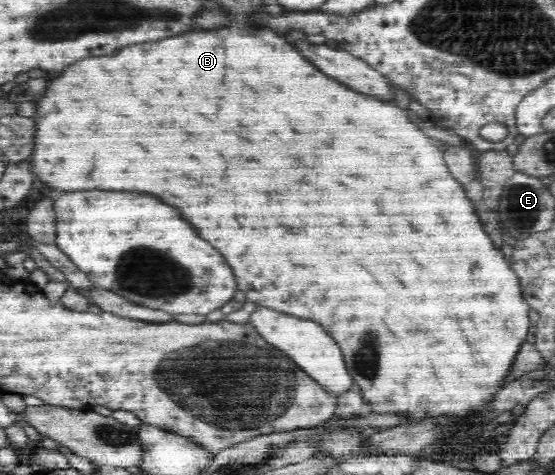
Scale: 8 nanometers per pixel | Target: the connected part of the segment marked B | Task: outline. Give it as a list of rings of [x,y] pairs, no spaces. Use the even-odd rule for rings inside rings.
[[[243,23],[241,25],[235,25],[235,27],[227,27],[227,29],[217,29],[217,31],[199,31],[199,33],[189,33],[189,35],[177,35],[177,37],[171,37],[171,39],[161,39],[157,43],[141,43],[137,47],[125,47],[113,55],[101,55],[101,57],[85,57],[69,67],[65,67],[55,79],[45,83],[47,89],[41,91],[41,95],[34,100],[35,102],[35,115],[28,118],[28,123],[31,123],[33,128],[33,147],[31,147],[31,155],[29,155],[29,165],[31,165],[31,171],[34,173],[33,181],[41,181],[43,185],[47,187],[53,187],[53,189],[59,189],[59,191],[85,191],[85,189],[109,189],[109,191],[137,191],[137,193],[149,193],[153,197],[157,197],[159,201],[175,207],[181,217],[197,229],[197,233],[201,235],[201,239],[205,239],[207,243],[211,243],[227,262],[227,265],[231,267],[231,271],[235,276],[236,286],[242,291],[247,301],[253,301],[259,306],[271,307],[271,309],[277,309],[277,311],[283,311],[283,313],[291,313],[291,315],[297,315],[297,317],[309,317],[309,319],[317,319],[319,323],[323,323],[323,327],[337,339],[337,343],[341,345],[343,356],[345,357],[345,364],[348,367],[348,372],[354,379],[355,386],[361,391],[361,395],[364,401],[372,401],[374,403],[374,413],[395,413],[395,411],[411,411],[413,417],[408,417],[408,420],[417,419],[421,415],[437,415],[437,413],[465,413],[469,411],[471,407],[475,407],[477,403],[489,399],[497,389],[499,389],[499,381],[505,377],[509,365],[513,363],[513,357],[519,349],[519,345],[525,342],[525,336],[528,334],[529,329],[529,304],[522,295],[517,276],[513,274],[511,268],[509,268],[508,260],[504,258],[504,255],[500,252],[500,249],[493,246],[493,242],[489,240],[487,233],[481,227],[477,215],[473,215],[473,203],[469,203],[469,199],[465,199],[465,191],[461,191],[461,183],[457,183],[447,167],[445,167],[445,161],[441,159],[442,153],[433,145],[431,137],[427,137],[415,123],[409,121],[409,117],[405,113],[405,110],[401,109],[392,102],[387,103],[388,100],[377,99],[377,97],[371,97],[371,95],[363,95],[363,93],[357,93],[341,83],[337,83],[335,79],[329,79],[327,75],[319,73],[311,63],[307,63],[297,51],[293,51],[293,47],[289,47],[285,41],[281,41],[281,37],[277,37],[273,31],[269,29],[263,29],[263,31],[257,31],[253,27],[245,27]],[[177,127],[179,127],[179,133],[183,131],[185,135],[193,135],[193,137],[145,137],[145,135],[177,135]],[[433,319],[443,319],[443,323],[435,323]],[[453,325],[459,325],[463,327],[463,335],[447,335],[449,331],[455,331]]]

